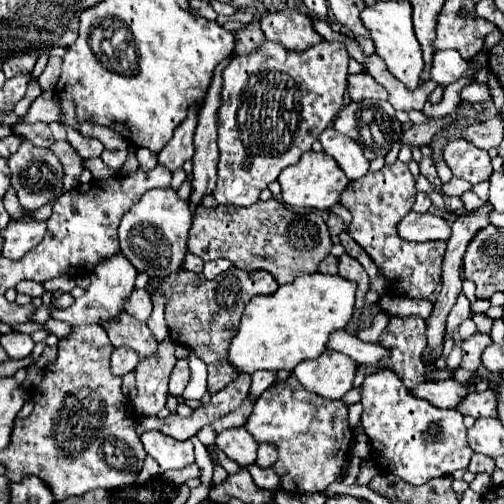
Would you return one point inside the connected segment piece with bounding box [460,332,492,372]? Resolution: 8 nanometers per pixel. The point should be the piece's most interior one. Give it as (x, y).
(472, 348)

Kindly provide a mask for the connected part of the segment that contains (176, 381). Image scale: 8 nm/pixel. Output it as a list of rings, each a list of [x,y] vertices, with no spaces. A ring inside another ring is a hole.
[[[178,360],[178,364],[174,366],[174,372],[172,372],[172,378],[170,378],[170,394],[180,398],[184,388],[188,386],[188,382],[190,382],[188,362],[186,360]]]

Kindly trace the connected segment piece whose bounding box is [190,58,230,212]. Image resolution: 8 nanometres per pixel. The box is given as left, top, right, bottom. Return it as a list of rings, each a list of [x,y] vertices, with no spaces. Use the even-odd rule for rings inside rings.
[[[224,60],[222,66],[214,70],[212,84],[206,92],[204,106],[200,110],[198,128],[194,134],[194,172],[192,172],[192,196],[190,196],[190,210],[200,204],[202,196],[210,194],[216,188],[216,166],[218,166],[218,108],[222,104],[222,68],[230,62]]]

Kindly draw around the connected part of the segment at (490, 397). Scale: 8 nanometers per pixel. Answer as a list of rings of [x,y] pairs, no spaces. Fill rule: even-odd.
[[[488,388],[486,392],[470,392],[462,404],[456,406],[464,416],[474,416],[474,418],[486,418],[486,416],[496,416],[498,412],[498,394]]]

